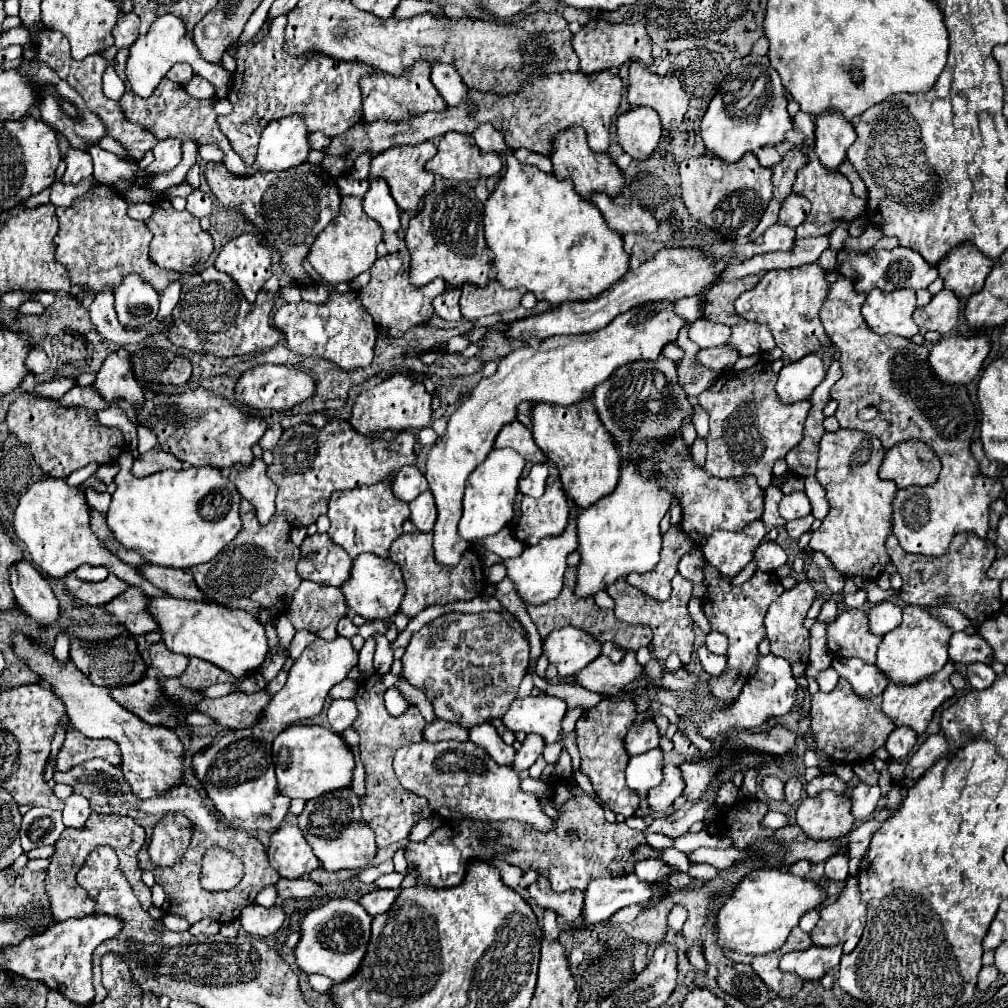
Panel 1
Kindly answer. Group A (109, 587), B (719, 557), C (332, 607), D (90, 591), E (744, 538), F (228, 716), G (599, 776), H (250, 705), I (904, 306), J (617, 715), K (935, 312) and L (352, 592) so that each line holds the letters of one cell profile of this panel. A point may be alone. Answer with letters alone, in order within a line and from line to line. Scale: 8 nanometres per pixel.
A D
B E
C
F H
G J
I
K
L

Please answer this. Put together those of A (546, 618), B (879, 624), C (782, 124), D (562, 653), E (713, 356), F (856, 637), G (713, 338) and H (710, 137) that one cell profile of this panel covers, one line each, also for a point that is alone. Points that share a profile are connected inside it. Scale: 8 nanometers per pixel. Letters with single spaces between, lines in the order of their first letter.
A
B
C H
D
E
F
G

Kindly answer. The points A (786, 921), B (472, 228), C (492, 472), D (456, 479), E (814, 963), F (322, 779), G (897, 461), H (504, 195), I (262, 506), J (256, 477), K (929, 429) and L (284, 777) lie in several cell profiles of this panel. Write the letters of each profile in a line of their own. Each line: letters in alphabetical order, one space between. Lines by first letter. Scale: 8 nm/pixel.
A
B
C
D
E
F L
G
H
I J
K

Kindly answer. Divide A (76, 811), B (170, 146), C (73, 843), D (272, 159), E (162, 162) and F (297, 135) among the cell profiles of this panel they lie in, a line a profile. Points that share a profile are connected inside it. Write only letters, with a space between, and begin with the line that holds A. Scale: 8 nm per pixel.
A
B E
C
D F

